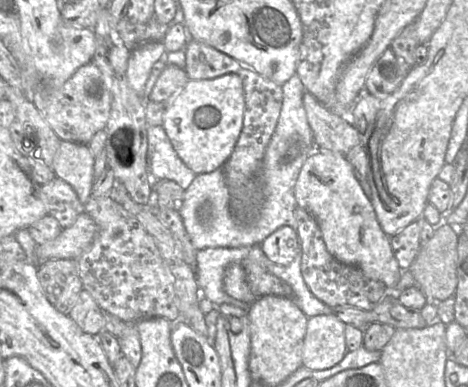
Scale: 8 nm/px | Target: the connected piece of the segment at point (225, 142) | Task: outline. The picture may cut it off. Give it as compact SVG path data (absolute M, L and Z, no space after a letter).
M239 75L189 79L167 107L162 127L186 166L196 175L210 173L222 169L233 152L242 130L244 110L243 83Z

